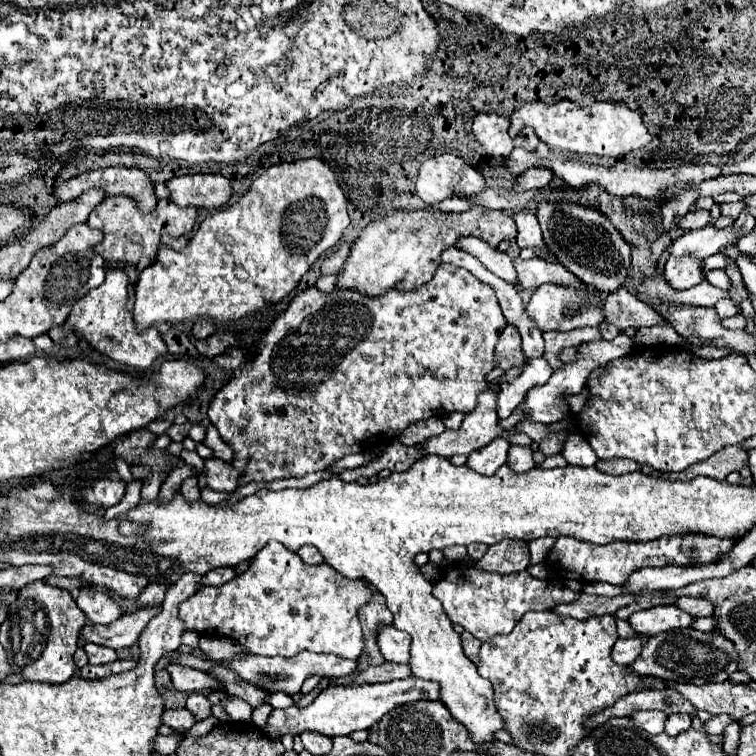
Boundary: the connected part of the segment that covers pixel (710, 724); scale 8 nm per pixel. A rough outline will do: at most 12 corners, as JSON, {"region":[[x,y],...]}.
{"region":[[714,715],[704,723],[708,733],[724,733],[734,721],[730,715]]}

